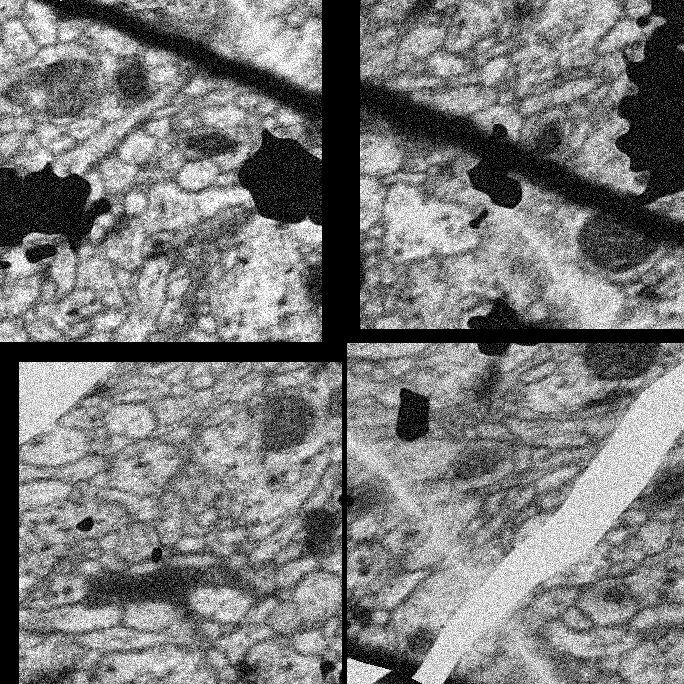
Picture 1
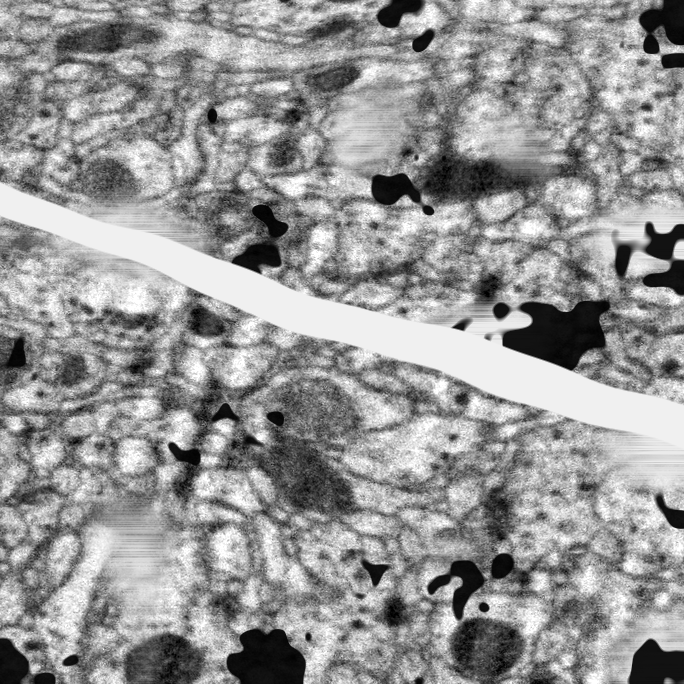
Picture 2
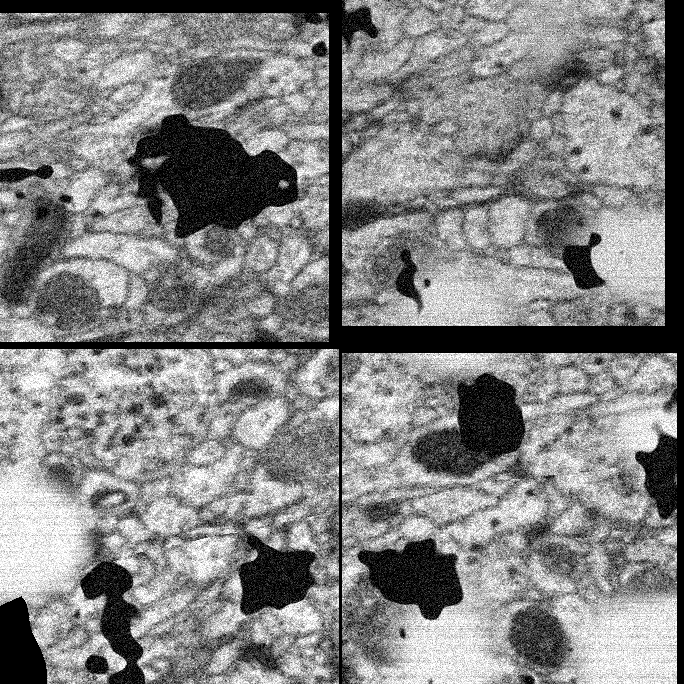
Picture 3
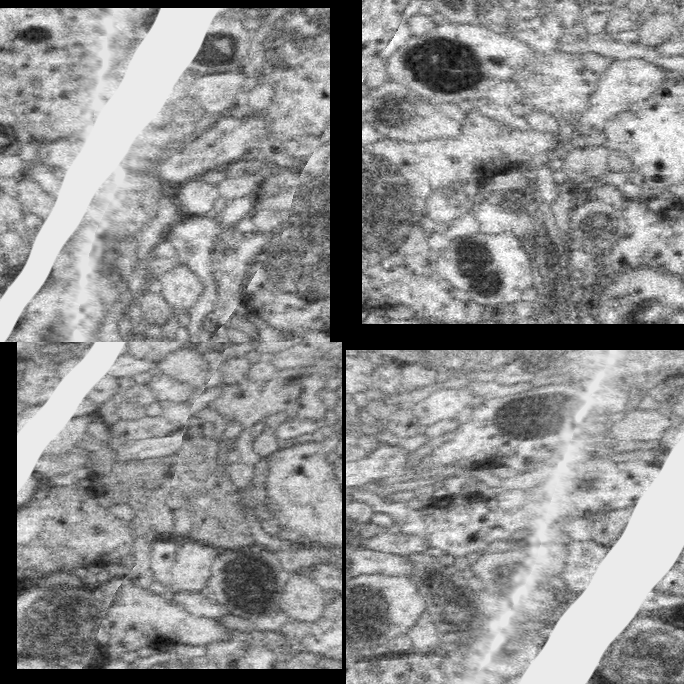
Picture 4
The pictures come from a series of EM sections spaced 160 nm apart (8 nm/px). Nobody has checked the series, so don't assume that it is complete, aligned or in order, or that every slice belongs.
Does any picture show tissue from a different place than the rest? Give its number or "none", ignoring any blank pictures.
none

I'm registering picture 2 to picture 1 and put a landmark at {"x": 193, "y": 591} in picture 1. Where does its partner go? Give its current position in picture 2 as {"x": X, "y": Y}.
{"x": 540, "y": 184}

